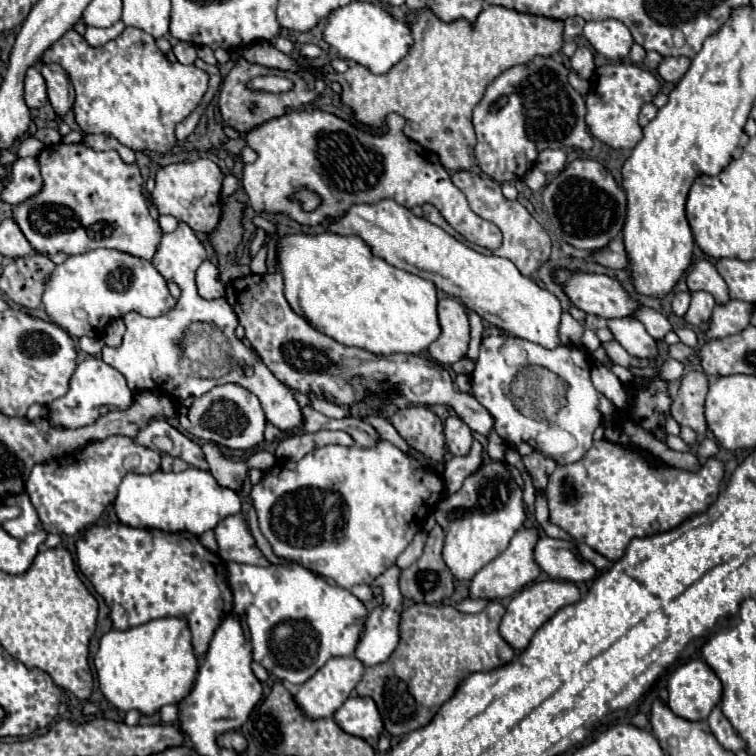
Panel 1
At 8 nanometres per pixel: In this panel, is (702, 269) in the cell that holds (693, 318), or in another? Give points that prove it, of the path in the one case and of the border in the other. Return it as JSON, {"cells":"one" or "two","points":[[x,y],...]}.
{"cells":"two","points":[[690,291],[709,292],[716,299],[717,305]]}

